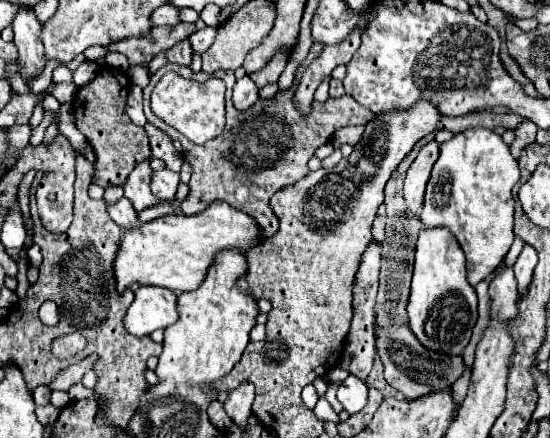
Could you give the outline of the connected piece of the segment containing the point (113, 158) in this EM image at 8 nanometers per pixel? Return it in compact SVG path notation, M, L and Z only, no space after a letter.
M104 66L98 70L96 78L88 86L78 88L76 98L72 102L76 128L86 136L86 140L92 144L96 152L96 172L92 182L100 184L102 188L124 186L134 166L150 156L146 130L142 126L136 126L126 116L124 106L126 106L128 90L130 90L130 78L126 76L126 72Z

